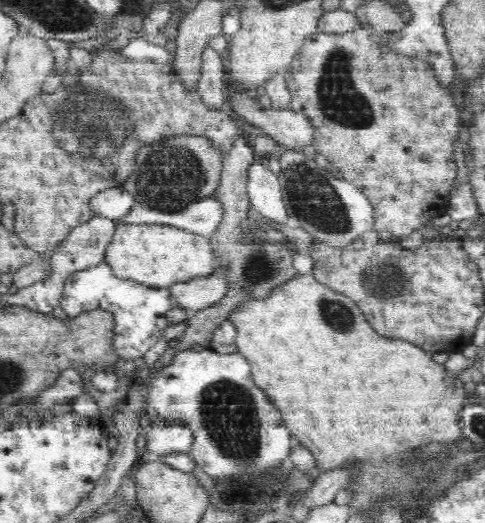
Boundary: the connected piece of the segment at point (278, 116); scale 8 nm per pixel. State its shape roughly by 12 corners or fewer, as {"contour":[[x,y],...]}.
{"contour":[[246,93],[230,101],[280,148],[312,152],[314,131],[290,109],[262,111]]}

